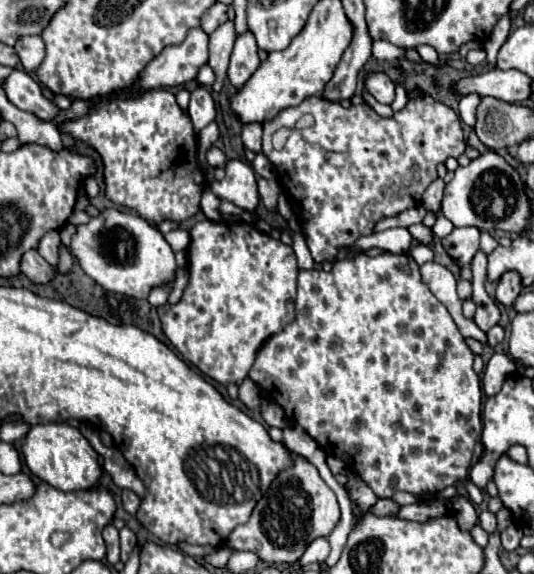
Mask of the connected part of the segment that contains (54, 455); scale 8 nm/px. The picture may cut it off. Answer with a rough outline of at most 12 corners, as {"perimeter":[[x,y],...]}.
{"perimeter":[[38,424],[22,446],[34,476],[90,490],[102,468],[80,430]]}

